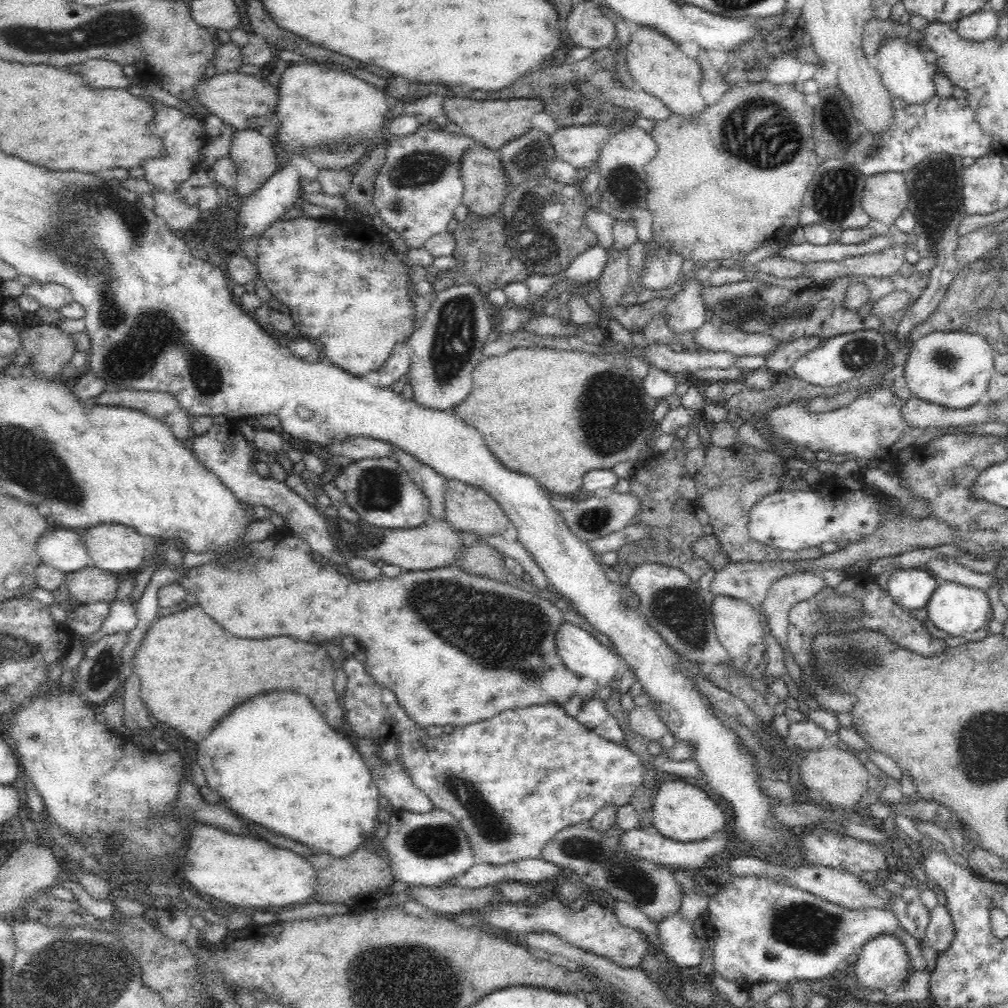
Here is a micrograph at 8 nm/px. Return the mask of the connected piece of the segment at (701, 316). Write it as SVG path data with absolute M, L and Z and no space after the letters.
M688 282L684 290L673 295L664 313L670 314L668 326L676 335L686 331L694 331L706 323L706 310L700 297L700 290L706 284L700 282Z

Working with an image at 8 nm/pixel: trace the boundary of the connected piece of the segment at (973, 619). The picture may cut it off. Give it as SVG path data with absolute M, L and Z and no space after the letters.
M943 582L936 587L924 608L927 612L926 618L942 632L949 636L968 636L985 627L986 620L991 615L990 604L985 590L972 588L960 582Z

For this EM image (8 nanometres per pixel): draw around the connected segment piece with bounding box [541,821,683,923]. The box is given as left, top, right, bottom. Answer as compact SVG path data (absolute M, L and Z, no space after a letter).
M583 821L554 835L542 849L541 858L576 873L588 887L604 891L614 900L628 902L654 923L661 922L666 914L676 913L683 900L673 872L667 866L646 859L634 859L631 854L627 854L619 844L619 838L625 832L616 823L608 830L598 830L590 821Z

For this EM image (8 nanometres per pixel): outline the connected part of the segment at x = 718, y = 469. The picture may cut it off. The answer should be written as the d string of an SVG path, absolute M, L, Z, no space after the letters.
M710 445L706 462L693 478L697 487L696 507L704 509L720 540L722 550L734 562L764 562L782 560L781 549L754 542L749 536L748 510L762 496L780 489L780 478L787 471L785 462L772 452L760 452L752 446L730 447L723 450Z

